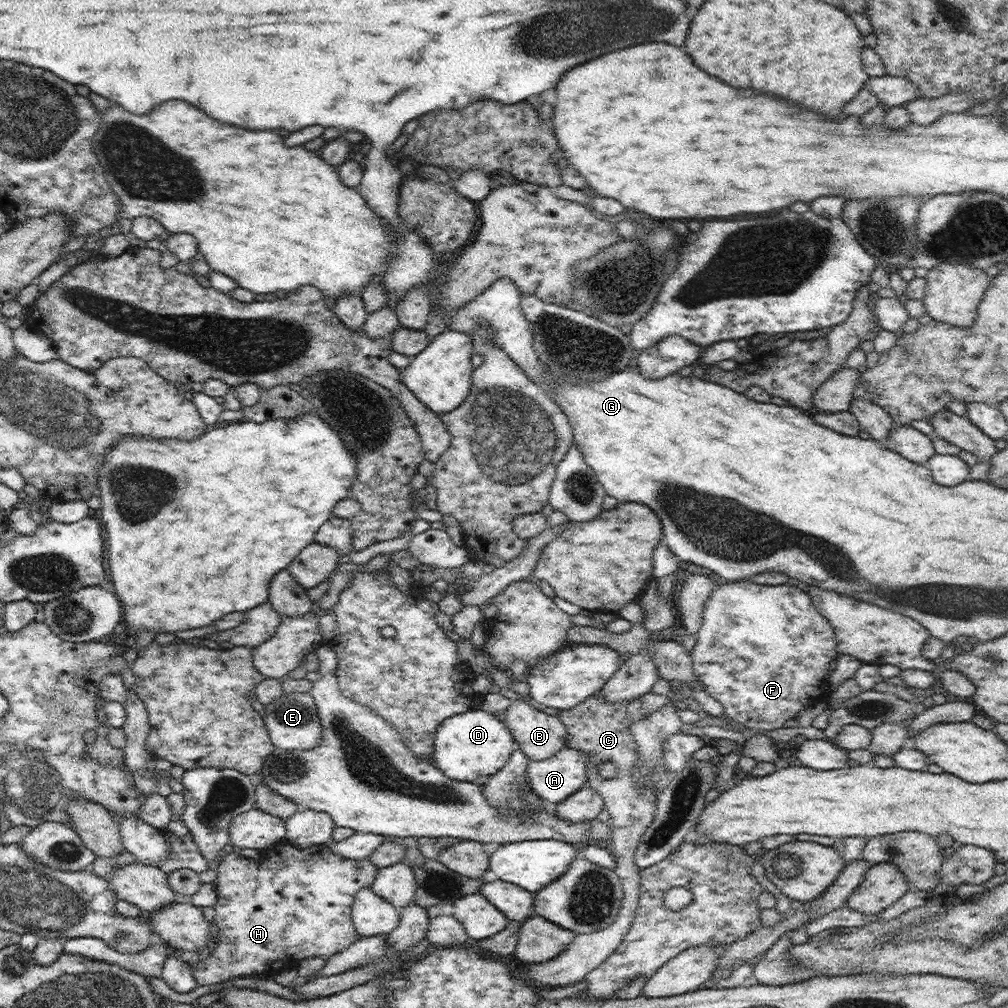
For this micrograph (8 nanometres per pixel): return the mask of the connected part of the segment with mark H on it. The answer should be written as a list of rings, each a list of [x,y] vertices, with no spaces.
[[[284,839],[264,850],[259,860],[244,857],[237,849],[223,856],[216,868],[214,882],[218,891],[214,907],[219,934],[214,953],[191,966],[198,985],[218,984],[246,976],[275,976],[283,969],[296,969],[305,958],[320,956],[328,960],[333,954],[356,942],[358,934],[351,917],[354,897],[360,889],[371,886],[379,868],[369,858],[344,858],[334,854],[331,842],[298,848]]]

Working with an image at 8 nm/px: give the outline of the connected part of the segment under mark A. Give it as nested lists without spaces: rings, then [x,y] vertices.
[[[563,746],[553,757],[544,760],[529,759],[527,778],[530,790],[552,807],[556,806],[587,785],[588,761],[586,753],[568,746]]]

